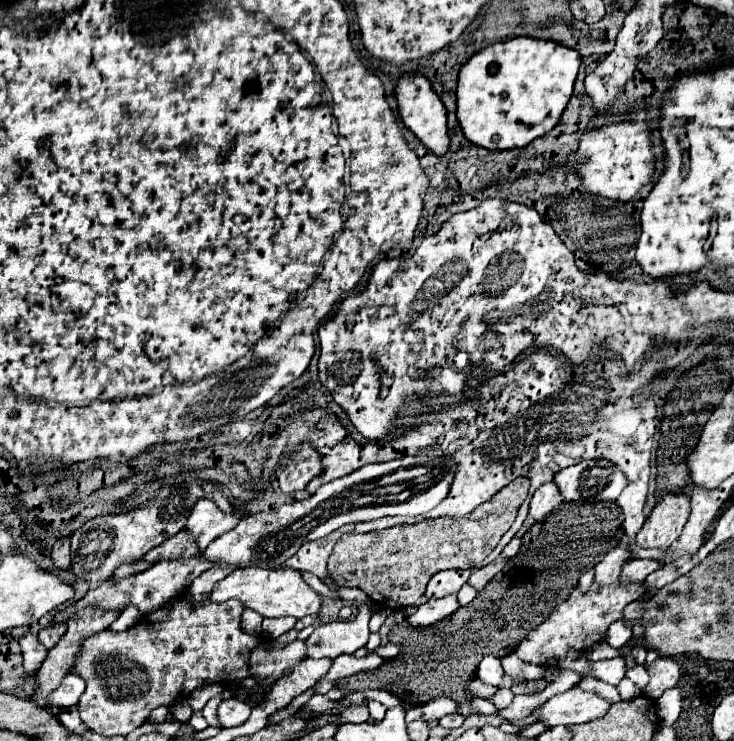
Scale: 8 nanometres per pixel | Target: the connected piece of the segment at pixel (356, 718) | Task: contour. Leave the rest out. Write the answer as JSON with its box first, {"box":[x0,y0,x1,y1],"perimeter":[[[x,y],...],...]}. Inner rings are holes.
{"box":[332,703,370,723],"perimeter":[[[362,703],[362,705],[350,705],[346,707],[344,711],[340,711],[332,723],[346,723],[346,721],[352,721],[352,723],[362,723],[362,721],[368,721],[370,713],[368,713],[368,707]]]}

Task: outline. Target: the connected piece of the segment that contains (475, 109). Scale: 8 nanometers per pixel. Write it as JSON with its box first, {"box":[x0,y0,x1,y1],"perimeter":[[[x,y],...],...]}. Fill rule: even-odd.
{"box":[456,37,580,149],"perimeter":[[[532,37],[508,39],[478,51],[462,65],[456,89],[456,115],[466,139],[484,149],[514,149],[546,135],[558,125],[572,97],[580,63],[578,51]]]}

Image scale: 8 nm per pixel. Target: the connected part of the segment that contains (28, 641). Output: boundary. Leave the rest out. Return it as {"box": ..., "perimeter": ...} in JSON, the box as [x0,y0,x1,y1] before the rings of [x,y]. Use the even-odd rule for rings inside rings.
{"box":[20,633,48,677],"perimeter":[[[28,633],[28,635],[24,635],[24,637],[20,639],[20,647],[22,647],[22,655],[24,655],[22,667],[24,667],[26,675],[32,677],[32,675],[36,675],[36,671],[38,671],[40,665],[44,663],[48,651],[38,643],[36,635],[32,635],[32,633]]]}

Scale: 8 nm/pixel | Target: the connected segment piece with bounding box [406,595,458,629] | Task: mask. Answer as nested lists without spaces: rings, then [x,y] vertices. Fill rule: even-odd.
[[[448,595],[442,599],[430,599],[422,605],[418,605],[416,613],[406,617],[406,623],[410,627],[430,627],[442,619],[446,619],[448,615],[452,615],[458,609],[458,601],[456,595]]]

